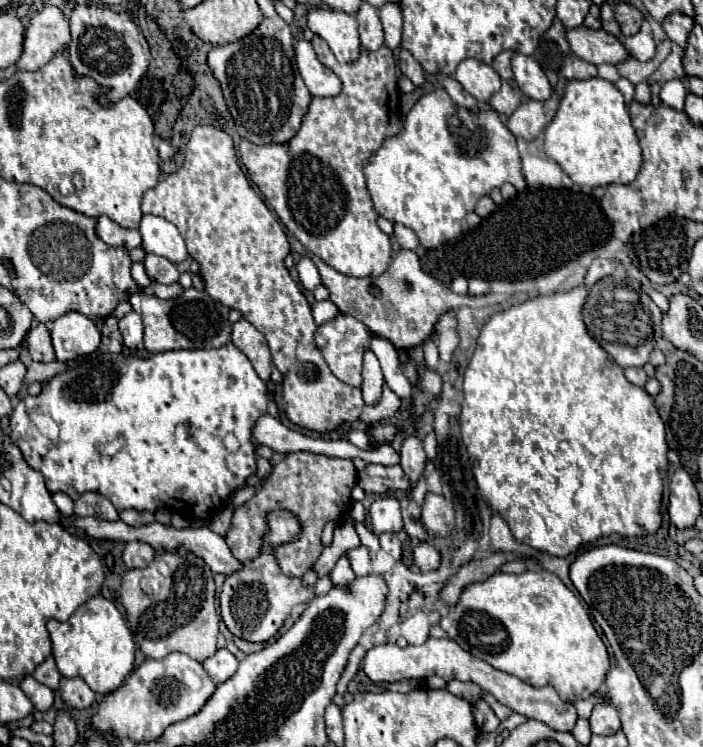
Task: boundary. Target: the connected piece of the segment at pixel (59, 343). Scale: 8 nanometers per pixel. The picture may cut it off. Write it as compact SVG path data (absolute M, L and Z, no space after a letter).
M70 311L54 321L52 343L58 361L70 361L78 355L88 355L100 345L100 331L82 313Z

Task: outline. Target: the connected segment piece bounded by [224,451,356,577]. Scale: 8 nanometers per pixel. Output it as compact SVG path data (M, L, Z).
M288 453L278 465L274 465L272 473L266 477L264 485L260 491L242 507L234 511L232 525L228 529L228 535L224 537L232 555L240 559L240 563L246 563L254 559L260 553L260 539L262 533L266 531L266 513L272 509L288 509L296 513L296 517L302 523L302 535L294 543L286 543L276 549L276 557L280 563L280 569L286 575L292 577L302 577L308 569L312 569L312 563L320 557L322 543L322 527L326 521L336 521L342 523L344 515L348 513L346 509L350 507L350 489L356 483L356 467L352 465L350 459L336 459L336 457L326 457L326 455L316 455L316 453Z

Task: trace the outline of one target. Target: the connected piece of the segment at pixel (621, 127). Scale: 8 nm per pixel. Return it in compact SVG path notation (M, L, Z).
M600 77L566 83L560 107L544 131L544 151L566 171L566 175L576 185L588 185L588 187L598 187L598 185L606 187L610 183L632 183L642 165L638 135L630 123L624 97L614 83Z

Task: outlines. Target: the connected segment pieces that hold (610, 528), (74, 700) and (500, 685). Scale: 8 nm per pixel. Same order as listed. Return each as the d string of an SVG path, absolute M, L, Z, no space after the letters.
M594 259L592 265L588 267L588 273L582 285L566 293L538 295L506 311L490 315L490 319L480 329L476 351L464 373L464 403L462 403L462 415L460 415L460 429L462 429L462 441L468 447L478 491L482 493L490 509L494 509L508 523L516 541L526 543L550 555L558 555L558 557L566 557L572 551L576 551L580 545L592 543L602 535L620 533L628 537L638 537L638 535L652 535L660 527L662 485L664 485L664 477L668 469L668 459L664 459L664 453L668 453L668 445L664 439L664 423L654 407L652 397L646 393L646 389L636 387L634 383L628 383L628 379L624 379L624 369L588 335L584 319L582 319L582 307L590 287L602 277L612 275L614 269L616 269L614 259Z
M66 679L60 681L60 697L70 709L88 709L96 701L96 693L90 691L90 687L82 679Z
M428 637L426 643L418 645L418 647L416 645L398 647L392 643L376 645L366 651L360 671L372 683L392 683L392 681L400 681L400 679L426 679L432 673L436 673L444 679L472 681L472 683L480 685L484 691L492 693L498 699L498 703L510 707L514 713L520 713L526 719L536 719L536 721L552 727L554 731L572 731L578 721L576 707L572 703L564 703L554 687L532 687L532 685L516 679L514 675L502 673L502 671L494 669L492 665L484 663L482 659L472 657L468 651L464 651L458 643L452 643L452 639L448 639L448 637L444 637L444 639Z

